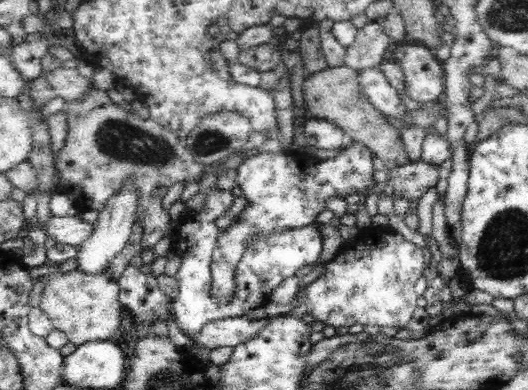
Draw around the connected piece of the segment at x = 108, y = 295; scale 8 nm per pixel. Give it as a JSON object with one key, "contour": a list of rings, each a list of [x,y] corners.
{"contour":[[[139,221],[127,243],[127,246],[117,255],[113,262],[103,272],[87,273],[78,270],[62,273],[58,269],[45,273],[41,281],[45,284],[45,290],[40,299],[39,309],[51,320],[56,331],[63,331],[70,343],[76,347],[90,343],[91,341],[111,340],[119,333],[121,327],[121,315],[119,303],[119,279],[123,275],[125,267],[136,263],[138,255],[142,252],[143,227]]]}

